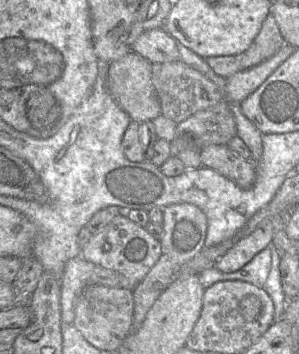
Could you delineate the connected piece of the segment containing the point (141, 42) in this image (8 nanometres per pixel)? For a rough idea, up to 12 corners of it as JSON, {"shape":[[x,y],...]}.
{"shape":[[164,27],[143,32],[132,51],[152,64],[180,60]]}

